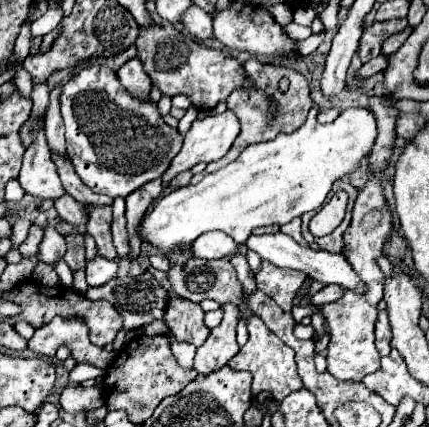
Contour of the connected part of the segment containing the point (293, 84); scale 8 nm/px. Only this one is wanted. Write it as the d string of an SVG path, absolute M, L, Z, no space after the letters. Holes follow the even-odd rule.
M248 59L244 63L244 69L246 73L250 75L250 79L254 81L254 89L252 89L252 97L236 97L236 91L228 97L228 105L230 105L230 111L238 117L240 121L240 135L236 137L232 149L220 159L220 161L214 161L214 163L208 163L208 167L194 175L191 179L191 183L195 184L206 175L206 173L212 173L212 171L218 171L220 167L228 165L230 161L234 161L242 149L246 149L248 145L252 143L260 143L260 141L270 141L274 139L278 133L292 133L294 129L298 129L304 121L306 121L306 115L312 107L312 99L310 99L310 87L308 87L308 81L294 69L288 69L288 67L282 67L282 65L272 65L272 63L260 63L258 59ZM282 77L288 77L290 79L290 89L286 93L280 93L278 89L278 81Z

